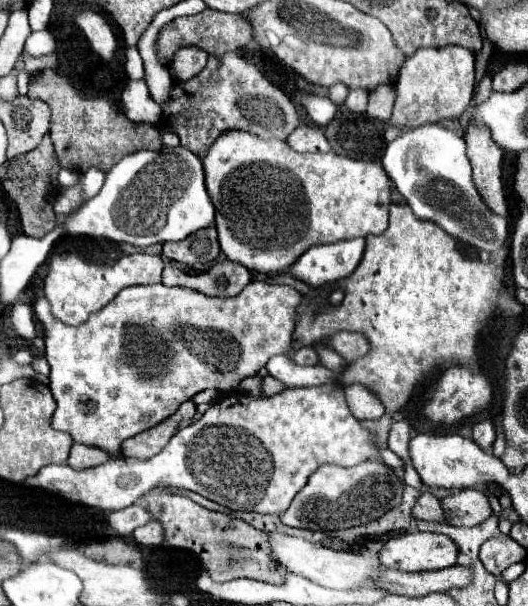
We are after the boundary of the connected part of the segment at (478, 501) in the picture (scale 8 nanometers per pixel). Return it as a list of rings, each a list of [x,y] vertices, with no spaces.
[[[463,489],[443,499],[445,517],[451,525],[475,527],[493,515],[489,499],[477,489]]]

